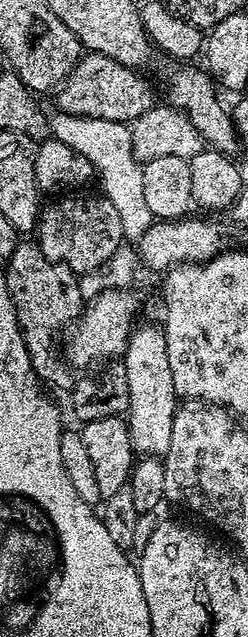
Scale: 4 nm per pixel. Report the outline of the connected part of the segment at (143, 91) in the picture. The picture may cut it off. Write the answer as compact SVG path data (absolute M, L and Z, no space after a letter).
M87 52L54 93L55 104L59 107L56 109L69 116L101 118L122 124L133 122L156 103L151 84L143 75L142 71L125 66L105 54Z

